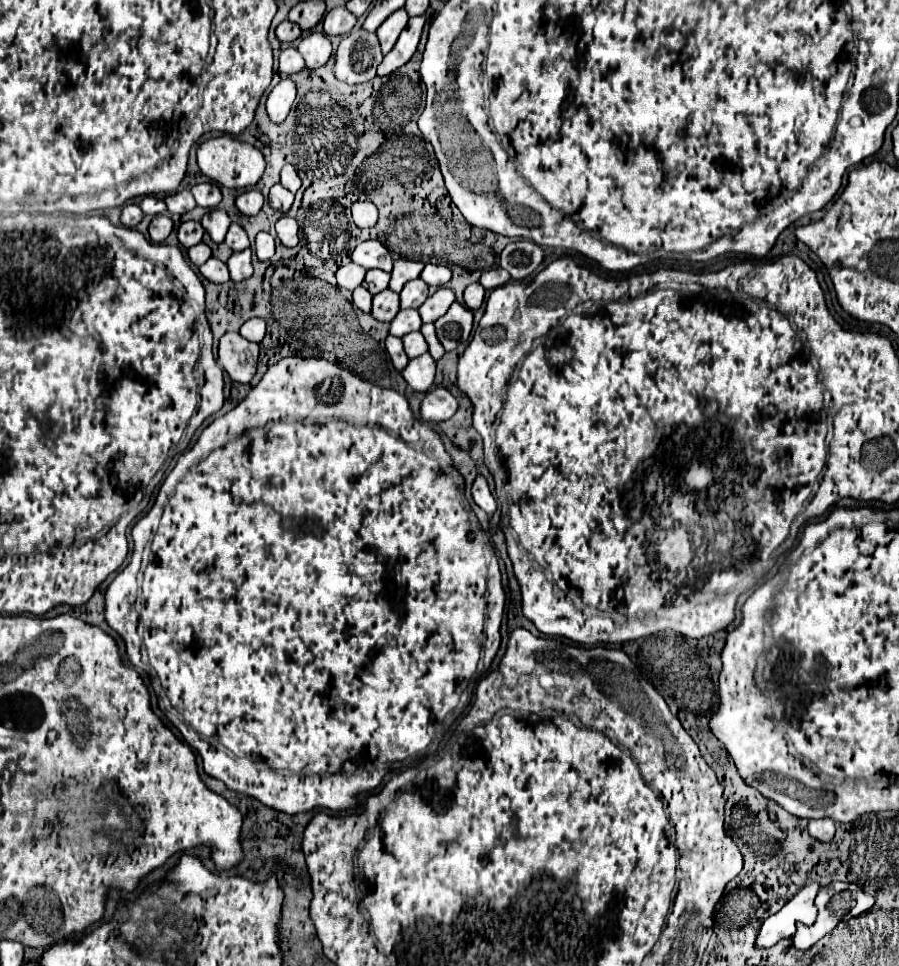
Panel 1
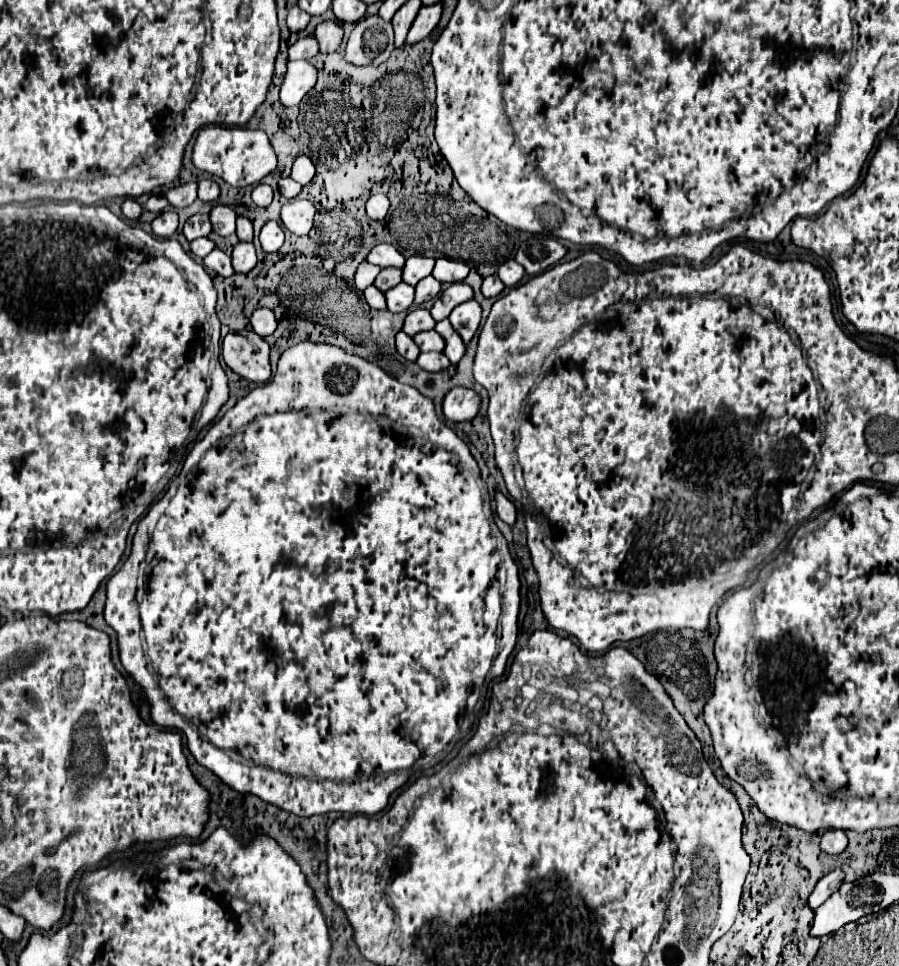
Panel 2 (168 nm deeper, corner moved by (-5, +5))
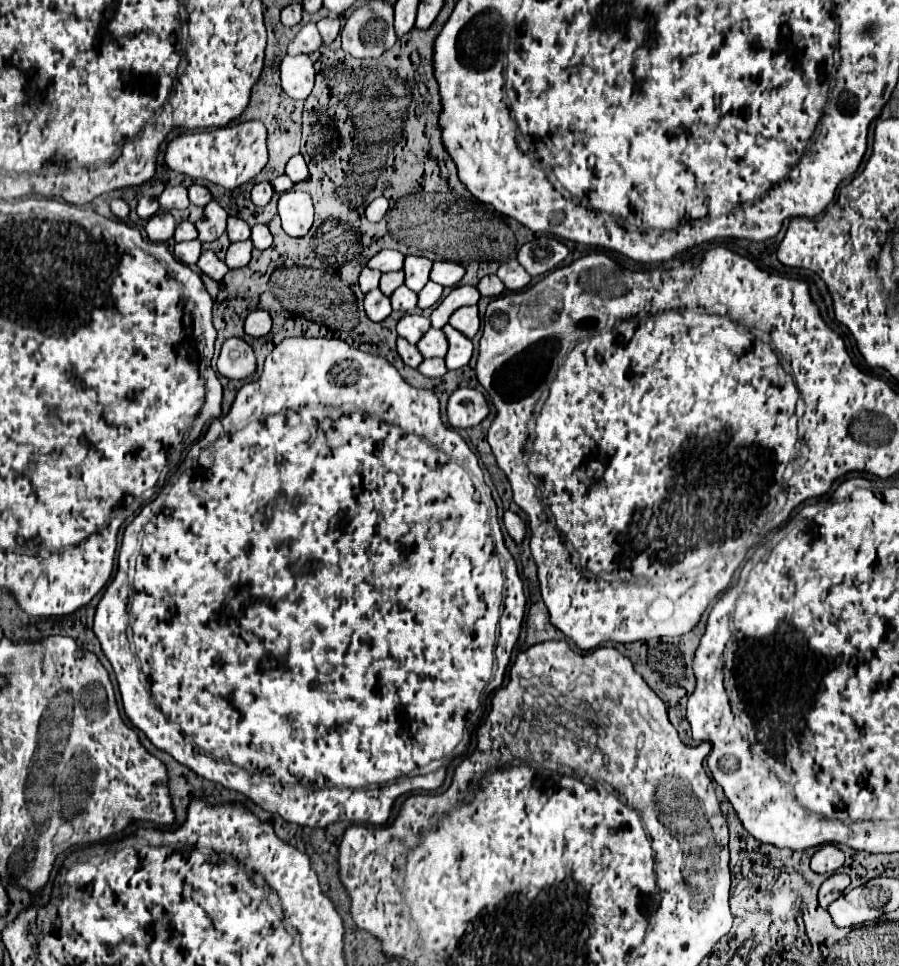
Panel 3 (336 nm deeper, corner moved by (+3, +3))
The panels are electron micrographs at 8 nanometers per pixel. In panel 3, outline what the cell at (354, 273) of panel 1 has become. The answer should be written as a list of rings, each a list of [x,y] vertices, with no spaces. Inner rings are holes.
[[[362,268],[360,272],[360,278],[358,278],[358,284],[360,284],[360,290],[362,292],[368,292],[372,288],[378,286],[378,280],[380,280],[380,272],[378,270],[372,270],[372,268]]]

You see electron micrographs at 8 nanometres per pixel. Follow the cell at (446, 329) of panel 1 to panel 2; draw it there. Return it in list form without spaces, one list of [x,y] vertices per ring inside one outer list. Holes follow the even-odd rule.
[[[468,300],[460,306],[456,306],[450,314],[450,324],[454,326],[454,330],[462,336],[462,340],[466,344],[476,334],[478,326],[480,326],[480,320],[482,320],[482,308],[476,300]]]

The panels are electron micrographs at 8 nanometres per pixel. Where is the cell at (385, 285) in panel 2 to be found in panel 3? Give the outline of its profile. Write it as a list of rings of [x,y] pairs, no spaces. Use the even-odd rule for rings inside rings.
[[[402,270],[400,272],[386,272],[380,278],[380,290],[382,290],[384,296],[390,296],[398,286],[402,286],[402,282],[404,282],[404,272]]]

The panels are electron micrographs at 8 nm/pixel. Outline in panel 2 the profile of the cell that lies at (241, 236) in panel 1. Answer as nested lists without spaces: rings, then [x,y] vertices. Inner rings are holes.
[[[238,216],[236,220],[236,234],[242,242],[252,242],[252,222],[244,216]]]

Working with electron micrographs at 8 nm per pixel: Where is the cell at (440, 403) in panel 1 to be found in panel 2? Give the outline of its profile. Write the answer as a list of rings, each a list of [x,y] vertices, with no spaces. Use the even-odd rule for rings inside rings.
[[[452,388],[442,404],[442,412],[450,422],[468,422],[480,410],[480,394],[470,388]]]

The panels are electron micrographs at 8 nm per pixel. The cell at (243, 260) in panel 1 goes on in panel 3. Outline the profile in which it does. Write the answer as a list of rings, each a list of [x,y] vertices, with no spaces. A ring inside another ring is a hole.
[[[252,240],[230,244],[230,248],[226,252],[226,266],[230,270],[244,268],[250,262],[250,250],[252,250]]]

